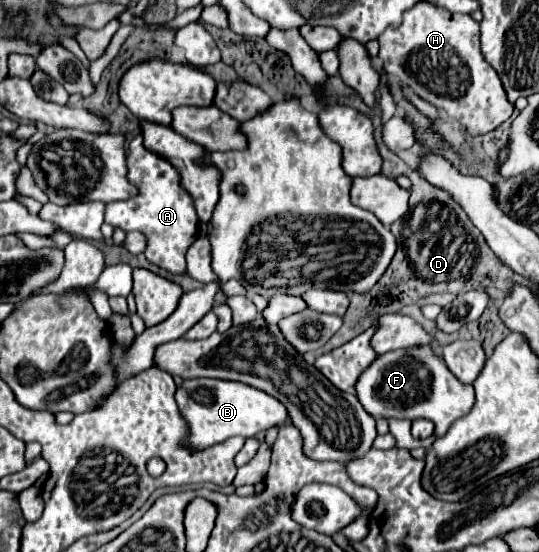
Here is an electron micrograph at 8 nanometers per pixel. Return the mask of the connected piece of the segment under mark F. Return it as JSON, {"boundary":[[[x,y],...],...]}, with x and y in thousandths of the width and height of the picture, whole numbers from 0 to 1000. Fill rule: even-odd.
{"boundary":[[[794,629],[738,632],[701,643],[701,650],[668,679],[660,712],[690,755],[798,759],[809,770],[809,795],[824,792],[835,770],[872,748],[879,734],[879,701],[853,694]]]}

